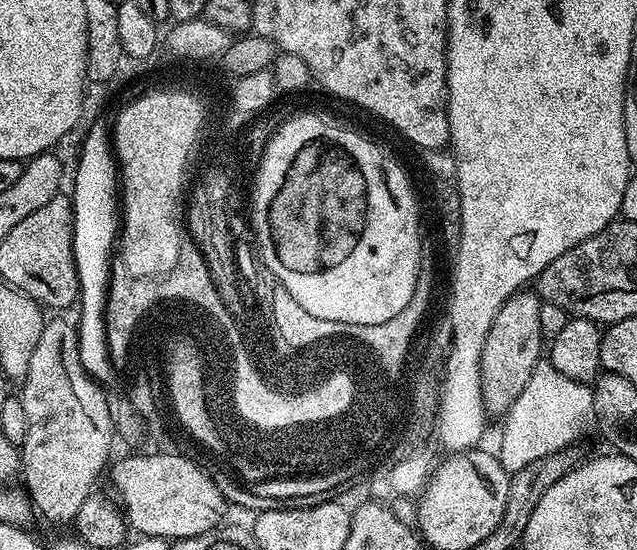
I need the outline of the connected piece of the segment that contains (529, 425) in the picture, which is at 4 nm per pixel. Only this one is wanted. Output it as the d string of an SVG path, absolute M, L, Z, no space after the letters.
M540 360L533 368L533 376L529 376L529 384L521 388L521 396L513 400L502 419L503 435L499 438L497 457L508 474L513 475L525 464L541 460L541 456L574 447L578 438L593 430L595 421L592 387L586 382L569 380L569 376L553 368L550 360Z

